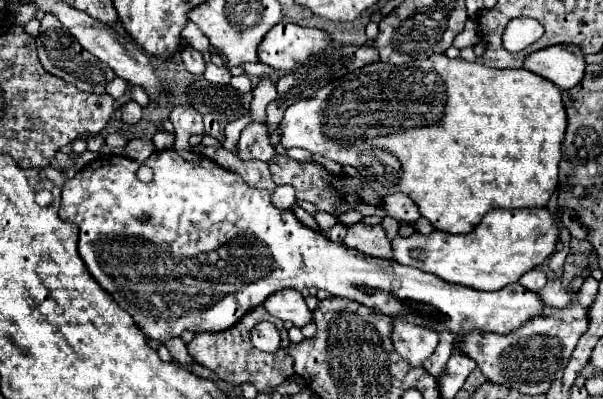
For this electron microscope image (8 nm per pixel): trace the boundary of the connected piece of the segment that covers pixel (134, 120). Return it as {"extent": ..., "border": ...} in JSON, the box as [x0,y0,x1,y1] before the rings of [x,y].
{"extent":[122,101,142,127],"border":[[[128,101],[122,107],[122,123],[132,127],[132,125],[138,125],[140,119],[142,119],[142,107],[136,101]]]}

